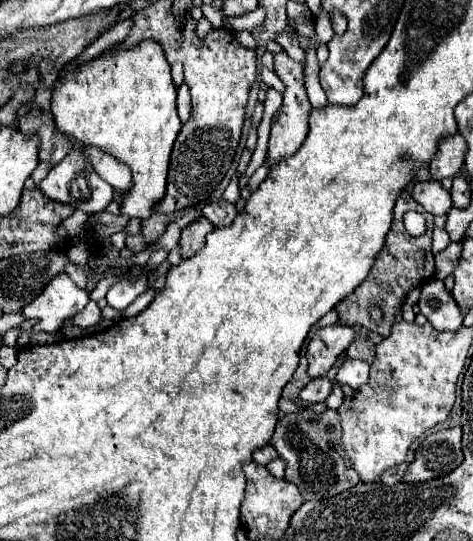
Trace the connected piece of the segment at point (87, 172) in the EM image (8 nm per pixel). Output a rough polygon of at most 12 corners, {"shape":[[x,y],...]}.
{"shape":[[68,153],[38,185],[46,199],[90,215],[114,199],[80,153]]}

